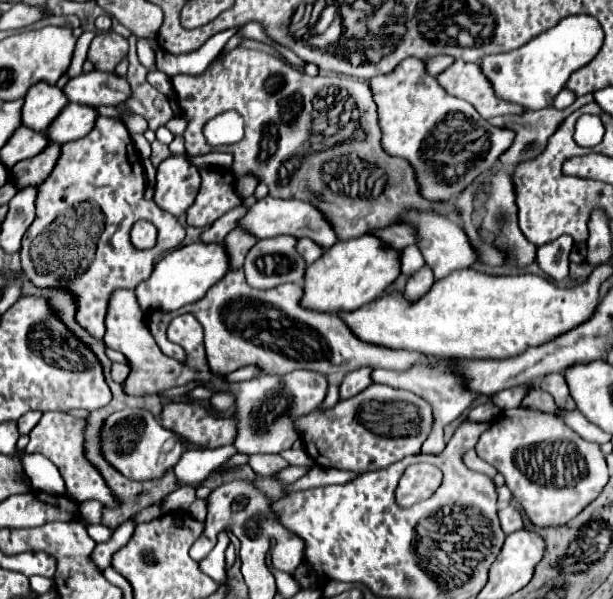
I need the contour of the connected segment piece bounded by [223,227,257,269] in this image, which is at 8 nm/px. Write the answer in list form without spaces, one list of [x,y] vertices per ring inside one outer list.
[[[235,227],[225,237],[223,243],[225,243],[225,249],[227,249],[229,259],[231,259],[231,269],[237,269],[245,261],[245,255],[247,255],[249,247],[253,247],[253,243],[257,243],[257,237],[249,235],[243,227]]]

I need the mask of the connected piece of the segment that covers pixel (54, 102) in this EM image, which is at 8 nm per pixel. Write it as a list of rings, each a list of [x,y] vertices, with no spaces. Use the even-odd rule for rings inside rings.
[[[37,83],[25,95],[23,125],[33,127],[33,131],[45,131],[67,103],[63,89],[51,83]]]

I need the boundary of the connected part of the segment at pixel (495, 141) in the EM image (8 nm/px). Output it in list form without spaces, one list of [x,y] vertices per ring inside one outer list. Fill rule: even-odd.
[[[409,57],[393,73],[377,75],[369,83],[383,129],[383,149],[389,155],[407,159],[415,167],[421,195],[429,201],[457,197],[475,177],[489,171],[513,143],[513,131],[489,125],[467,101],[449,95],[427,73],[421,59]]]

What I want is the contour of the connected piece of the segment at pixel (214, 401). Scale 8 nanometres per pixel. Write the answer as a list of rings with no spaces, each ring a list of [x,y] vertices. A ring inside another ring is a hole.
[[[221,391],[211,397],[211,407],[217,411],[227,411],[233,407],[233,403],[235,403],[235,399],[233,399],[231,391]]]

